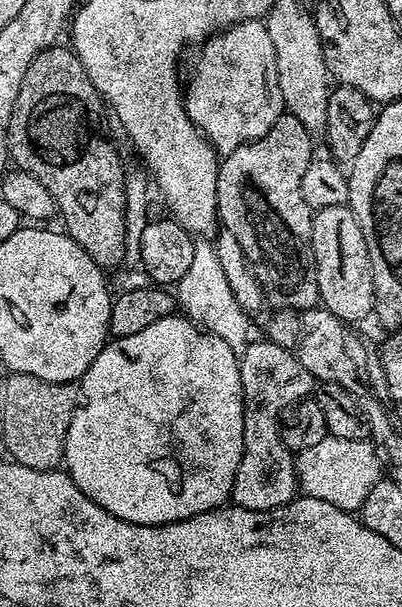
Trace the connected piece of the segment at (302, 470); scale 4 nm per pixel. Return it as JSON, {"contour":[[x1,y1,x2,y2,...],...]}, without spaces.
{"contour":[[328,435,313,447,298,452,295,466,298,488,304,496,327,501,328,504,350,513,360,510,363,501,381,478,374,447,366,438,335,438]]}

